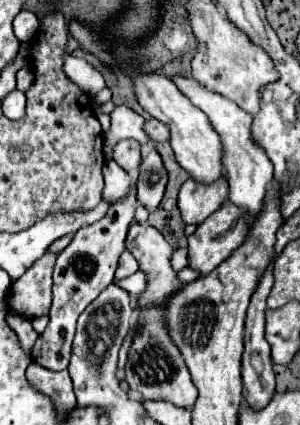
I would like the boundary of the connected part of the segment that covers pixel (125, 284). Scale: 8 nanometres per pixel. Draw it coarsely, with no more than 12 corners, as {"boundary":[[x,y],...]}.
{"boundary":[[135,272],[123,280],[115,280],[131,296],[145,286],[145,276]]}

